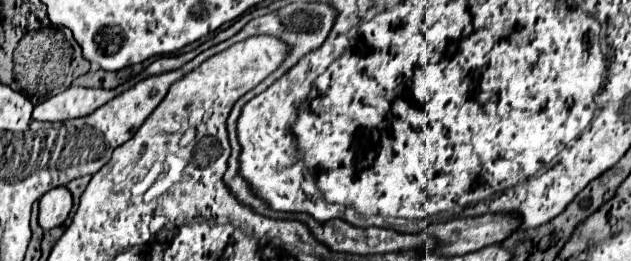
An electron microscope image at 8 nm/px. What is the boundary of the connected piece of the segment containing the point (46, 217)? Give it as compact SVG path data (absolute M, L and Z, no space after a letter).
M64 185L44 193L44 197L40 199L40 227L52 229L62 225L72 209L72 203L72 193Z

